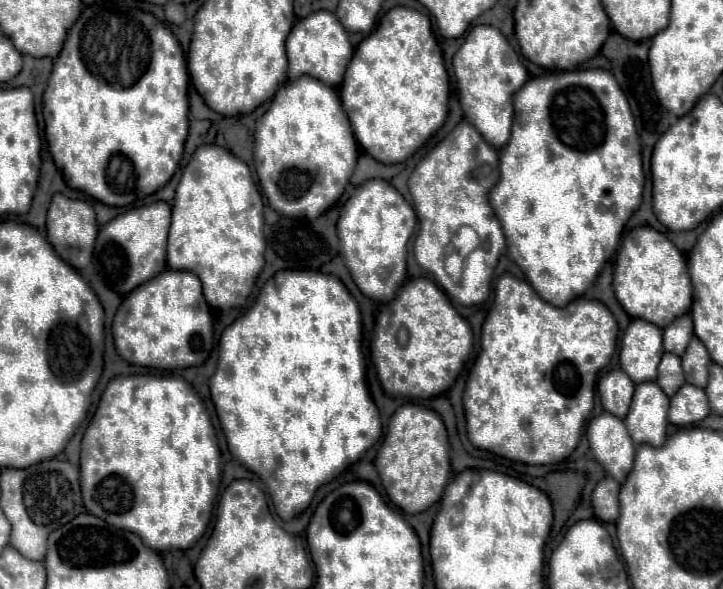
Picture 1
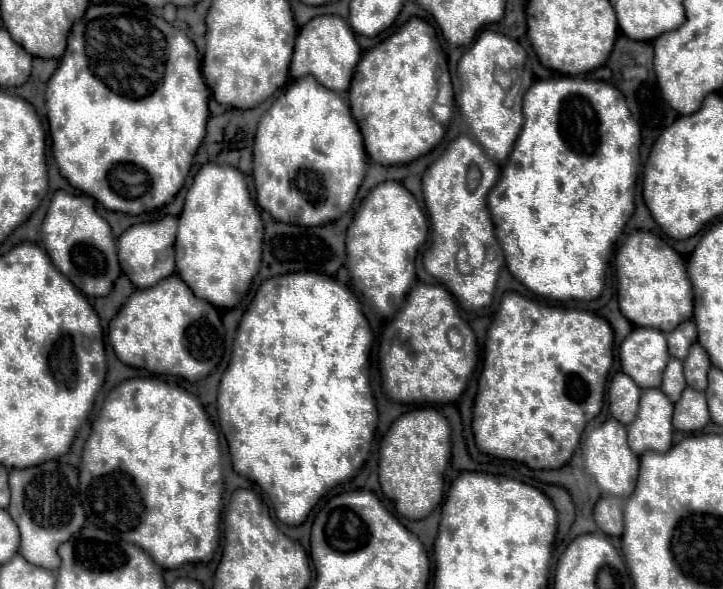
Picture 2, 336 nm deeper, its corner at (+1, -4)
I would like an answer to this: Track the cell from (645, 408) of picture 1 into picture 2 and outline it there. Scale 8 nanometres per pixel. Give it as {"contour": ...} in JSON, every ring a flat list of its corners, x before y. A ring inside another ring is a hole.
{"contour":[[659,388,643,390,637,418,627,426,629,448,633,448,637,456,647,450,667,452,673,440,671,416,673,404]]}

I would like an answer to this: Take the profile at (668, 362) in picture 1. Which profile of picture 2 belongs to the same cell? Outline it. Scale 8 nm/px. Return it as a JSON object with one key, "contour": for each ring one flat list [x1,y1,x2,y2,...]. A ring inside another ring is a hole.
{"contour":[[671,358,669,360,669,364,665,368,661,390,673,402,677,402,681,398,681,392,685,390,685,376,683,376,683,362,681,360,677,360,677,358]]}

